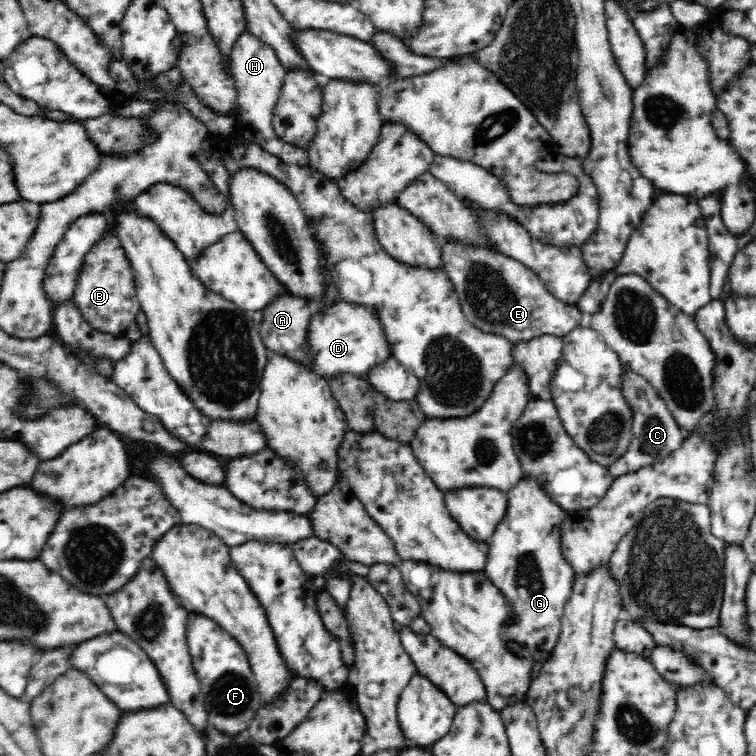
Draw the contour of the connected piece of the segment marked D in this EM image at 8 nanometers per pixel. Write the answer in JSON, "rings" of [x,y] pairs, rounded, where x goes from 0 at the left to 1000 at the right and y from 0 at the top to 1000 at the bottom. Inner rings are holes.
{"rings":[[[452,397],[429,405],[429,410],[415,411],[407,429],[405,451],[411,476],[407,483],[399,484],[434,505],[444,503],[447,497],[481,499],[492,485],[517,474],[505,427],[495,417],[495,411],[484,405],[467,403]]]}

